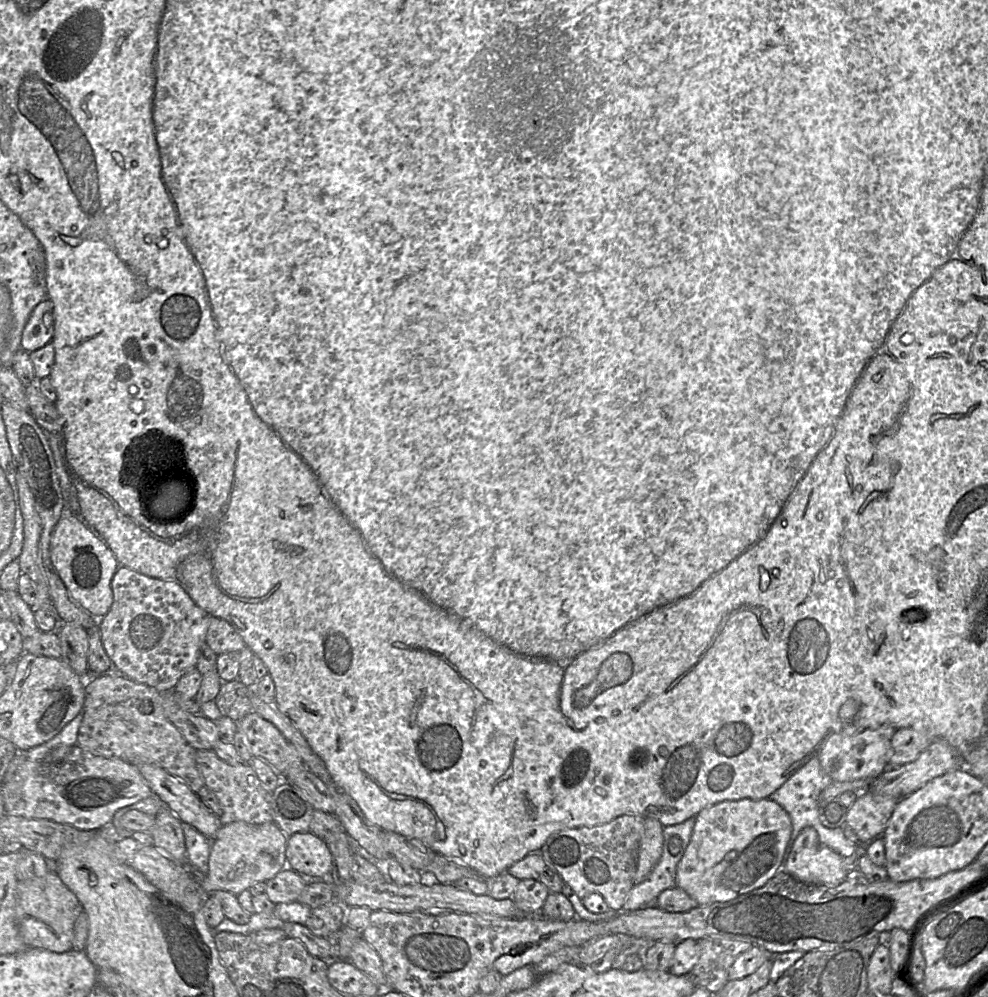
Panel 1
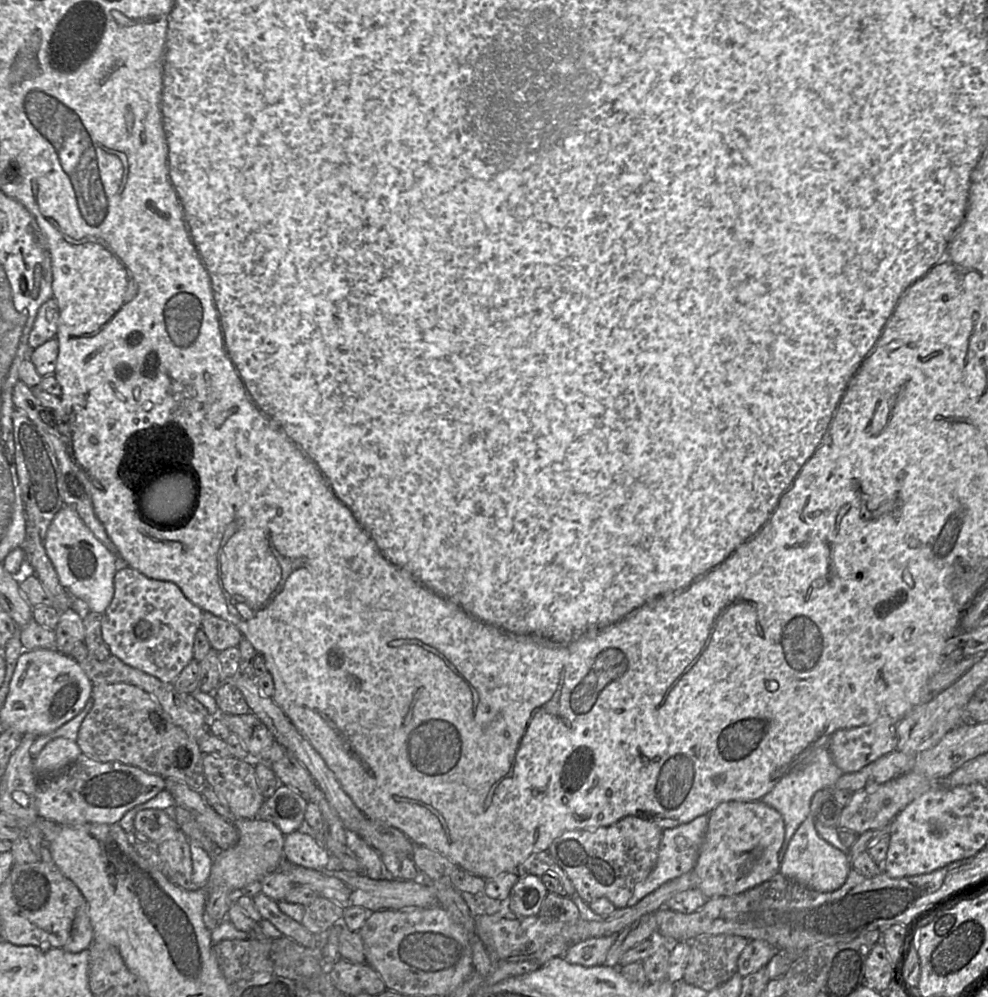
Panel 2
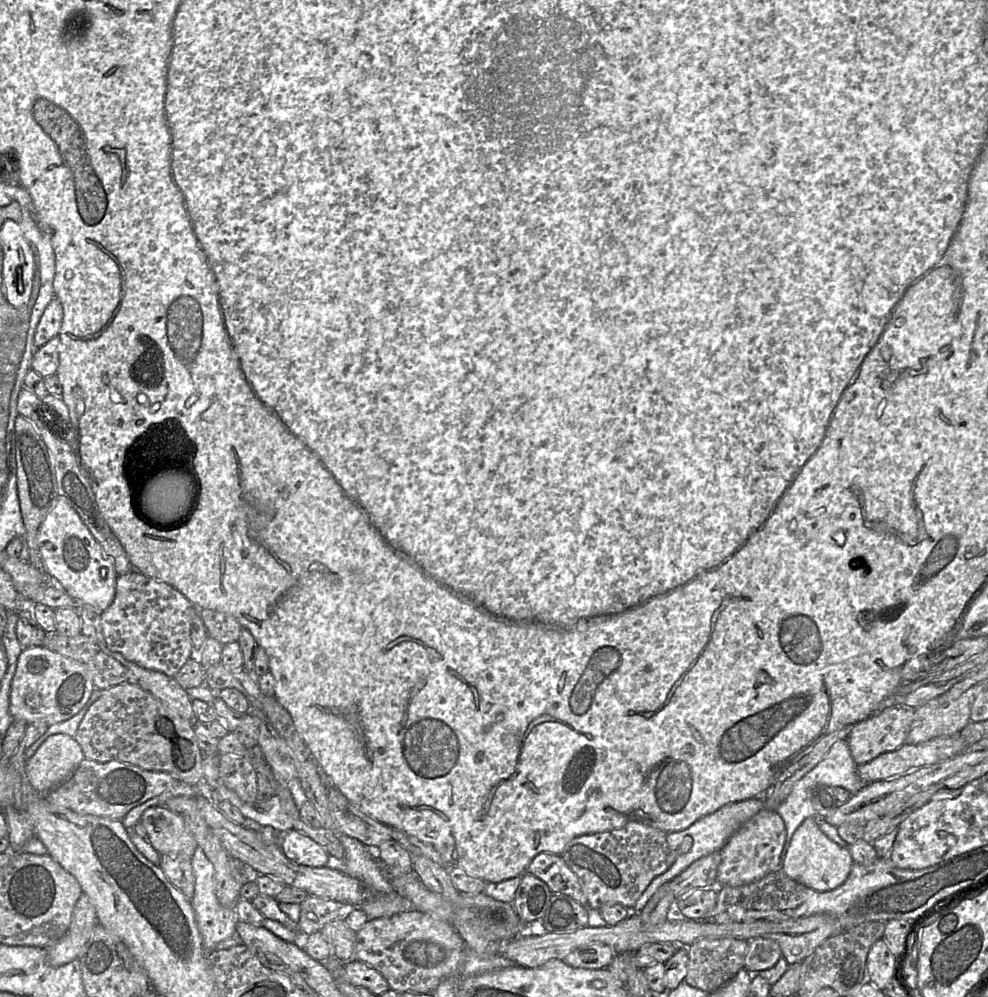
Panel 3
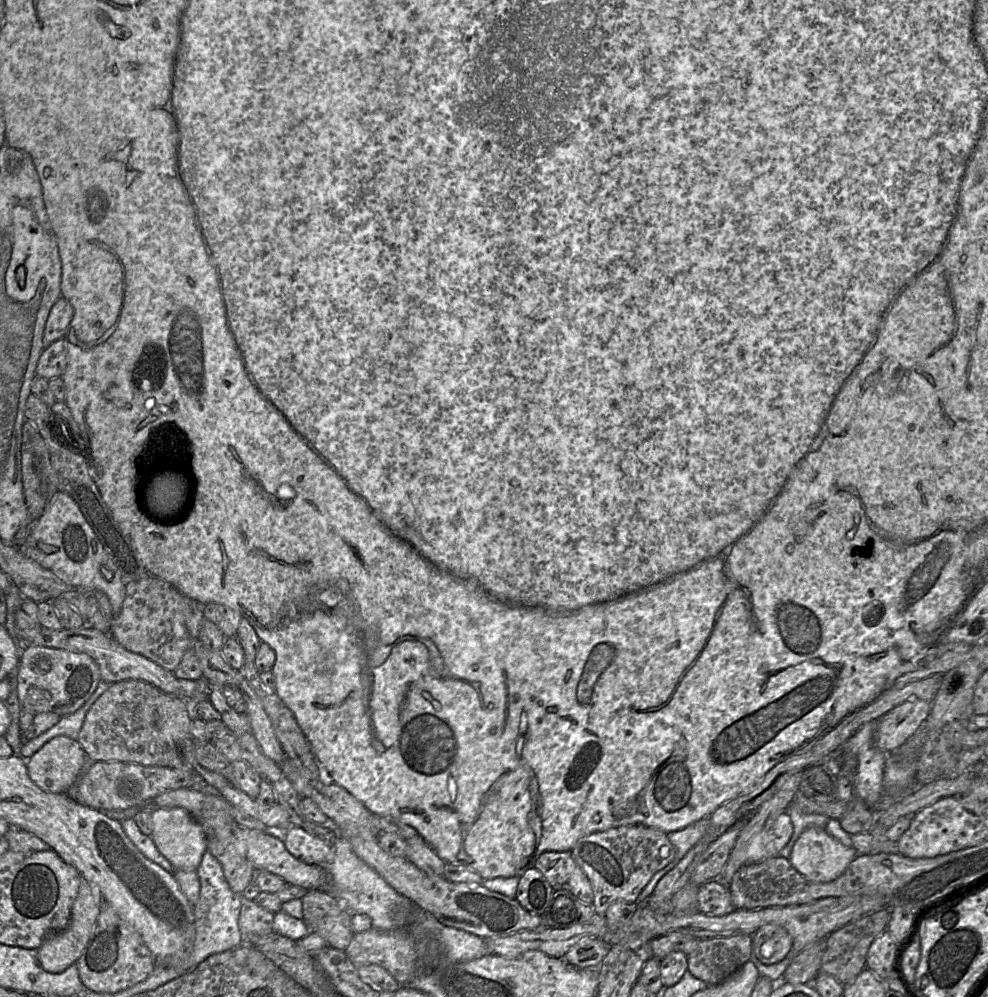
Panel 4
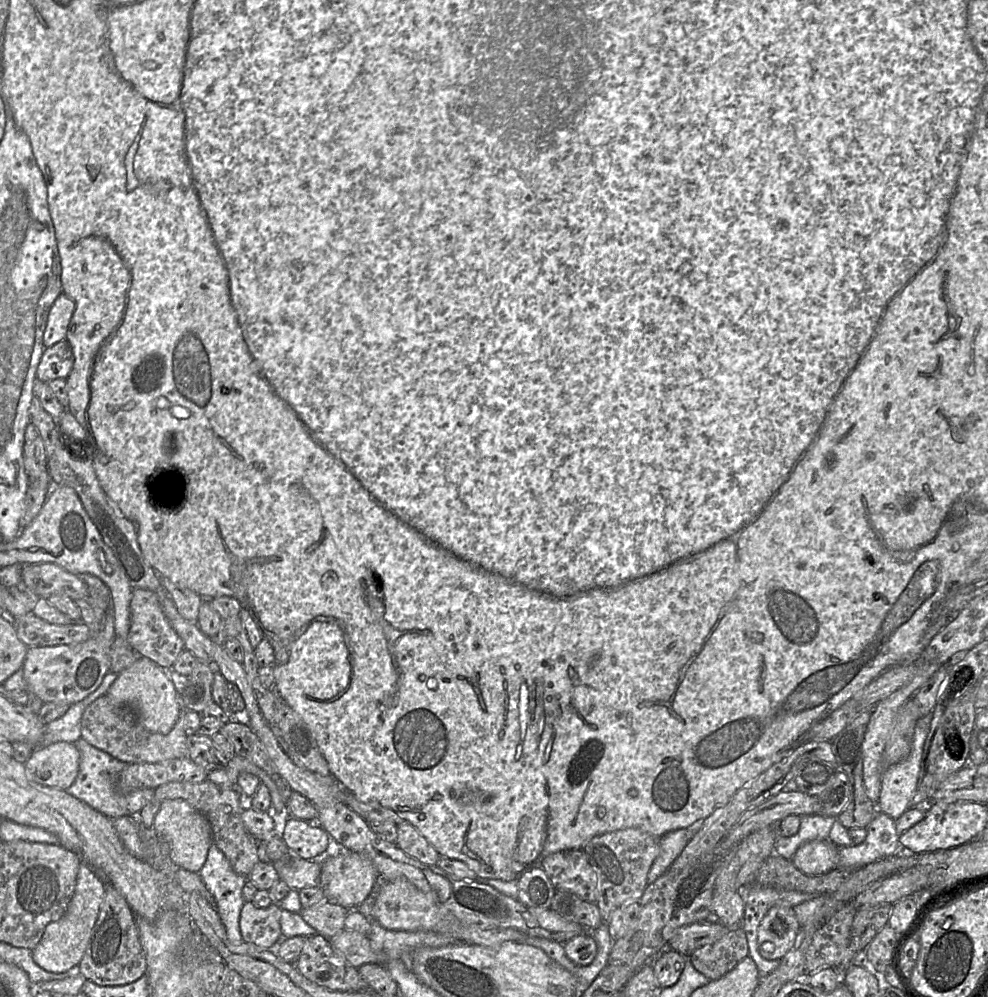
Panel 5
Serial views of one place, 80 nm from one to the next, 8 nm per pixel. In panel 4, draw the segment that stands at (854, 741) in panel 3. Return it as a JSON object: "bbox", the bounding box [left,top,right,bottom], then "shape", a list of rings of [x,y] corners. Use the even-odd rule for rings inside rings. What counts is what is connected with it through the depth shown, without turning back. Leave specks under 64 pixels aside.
{"bbox":[874,699,931,753],"shape":[[[914,699],[888,711],[878,720],[874,733],[875,746],[885,753],[900,748],[927,720],[931,708],[931,701]]]}

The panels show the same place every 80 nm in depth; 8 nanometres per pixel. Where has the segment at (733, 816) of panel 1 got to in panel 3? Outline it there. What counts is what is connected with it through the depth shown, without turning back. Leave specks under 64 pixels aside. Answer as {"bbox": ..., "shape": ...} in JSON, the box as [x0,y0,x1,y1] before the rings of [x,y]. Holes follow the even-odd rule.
{"bbox":[717,808,786,886],"shape":[[[766,808],[760,810],[743,824],[721,848],[717,886],[747,885],[781,869],[781,852],[785,840],[786,827],[782,817],[774,810]]]}

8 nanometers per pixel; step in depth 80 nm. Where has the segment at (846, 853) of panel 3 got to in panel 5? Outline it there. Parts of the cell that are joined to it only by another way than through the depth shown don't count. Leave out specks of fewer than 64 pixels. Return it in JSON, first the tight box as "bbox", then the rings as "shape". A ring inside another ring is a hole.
{"bbox":[791,839,839,874],"shape":[[[829,839],[808,841],[797,849],[791,861],[805,874],[826,874],[838,867],[839,847]]]}

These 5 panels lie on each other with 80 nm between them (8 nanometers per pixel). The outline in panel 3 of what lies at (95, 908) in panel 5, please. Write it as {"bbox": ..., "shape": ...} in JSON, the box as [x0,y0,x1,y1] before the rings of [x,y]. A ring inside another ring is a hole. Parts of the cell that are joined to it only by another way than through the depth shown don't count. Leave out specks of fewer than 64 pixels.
{"bbox":[48,893,97,967],"shape":[[[82,893],[74,907],[67,933],[48,948],[49,964],[53,967],[60,967],[77,959],[92,936],[97,923],[95,908],[88,895]]]}

